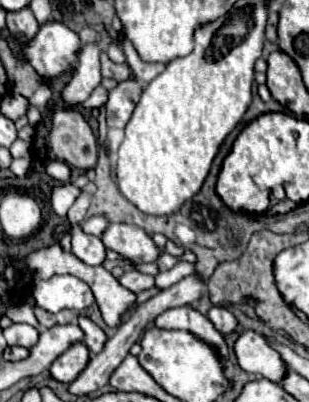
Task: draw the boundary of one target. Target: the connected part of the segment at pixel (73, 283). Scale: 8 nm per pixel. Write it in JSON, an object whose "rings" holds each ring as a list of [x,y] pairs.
{"rings":[[[54,275],[46,281],[34,281],[34,303],[50,313],[62,309],[84,311],[94,303],[90,287],[72,275]]]}

